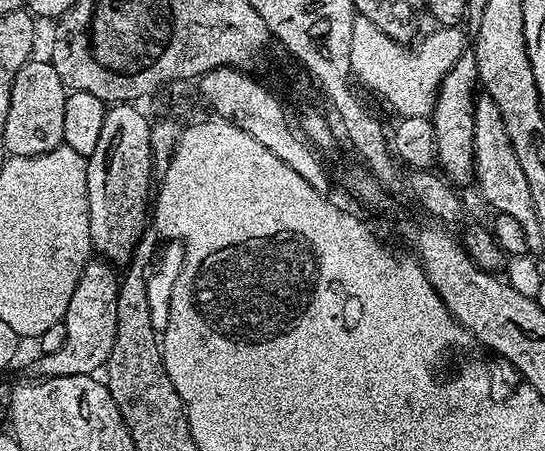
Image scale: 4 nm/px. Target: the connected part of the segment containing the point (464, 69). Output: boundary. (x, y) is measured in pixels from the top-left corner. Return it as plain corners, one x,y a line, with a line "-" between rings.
466,47
460,53
459,59
452,65
451,71
445,73
441,81
440,91
437,93
437,103
433,106
431,120
434,133
437,136
437,155
436,162
441,165
442,174
454,184
465,183
472,180
473,155
474,155
474,103
477,98
478,88
478,63
475,60
475,53
471,47

